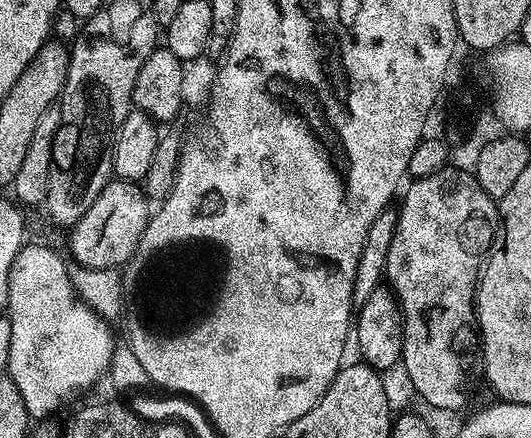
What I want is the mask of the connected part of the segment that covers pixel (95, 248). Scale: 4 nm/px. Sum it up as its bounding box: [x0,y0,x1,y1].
[69,180,151,270]

